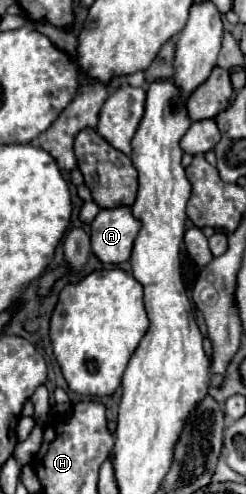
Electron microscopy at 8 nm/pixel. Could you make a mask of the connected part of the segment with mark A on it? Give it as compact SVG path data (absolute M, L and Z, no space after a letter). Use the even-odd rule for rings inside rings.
M131 207L101 209L91 223L91 249L103 263L123 263L131 257L133 241L141 229L141 221L131 213Z

